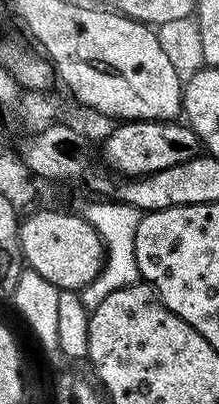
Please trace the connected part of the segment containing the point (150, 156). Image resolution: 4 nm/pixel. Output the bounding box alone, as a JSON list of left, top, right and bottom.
[103,119,203,177]

